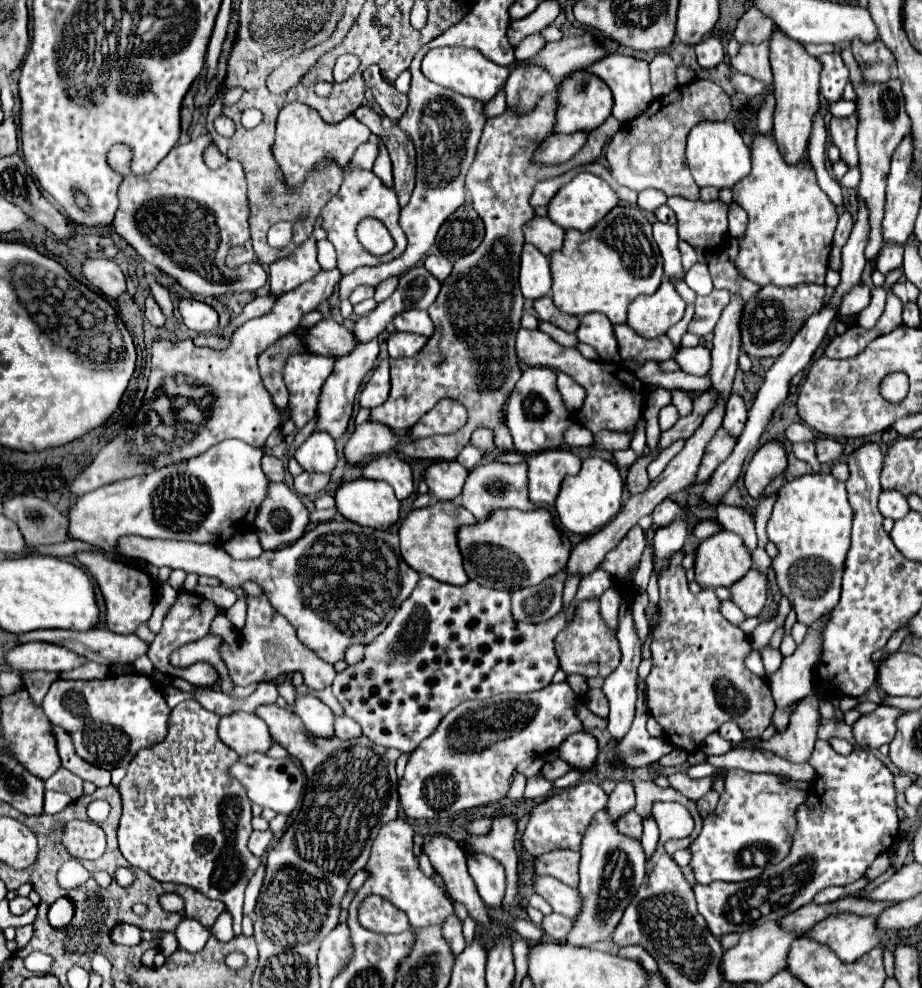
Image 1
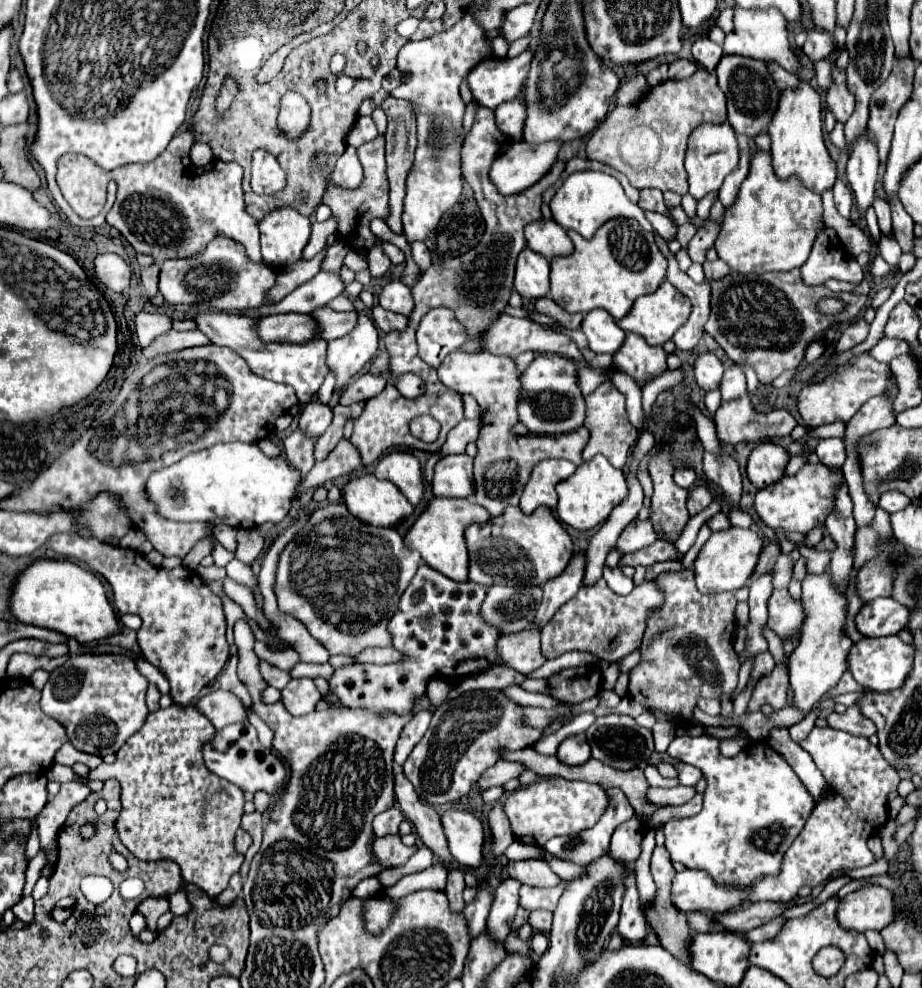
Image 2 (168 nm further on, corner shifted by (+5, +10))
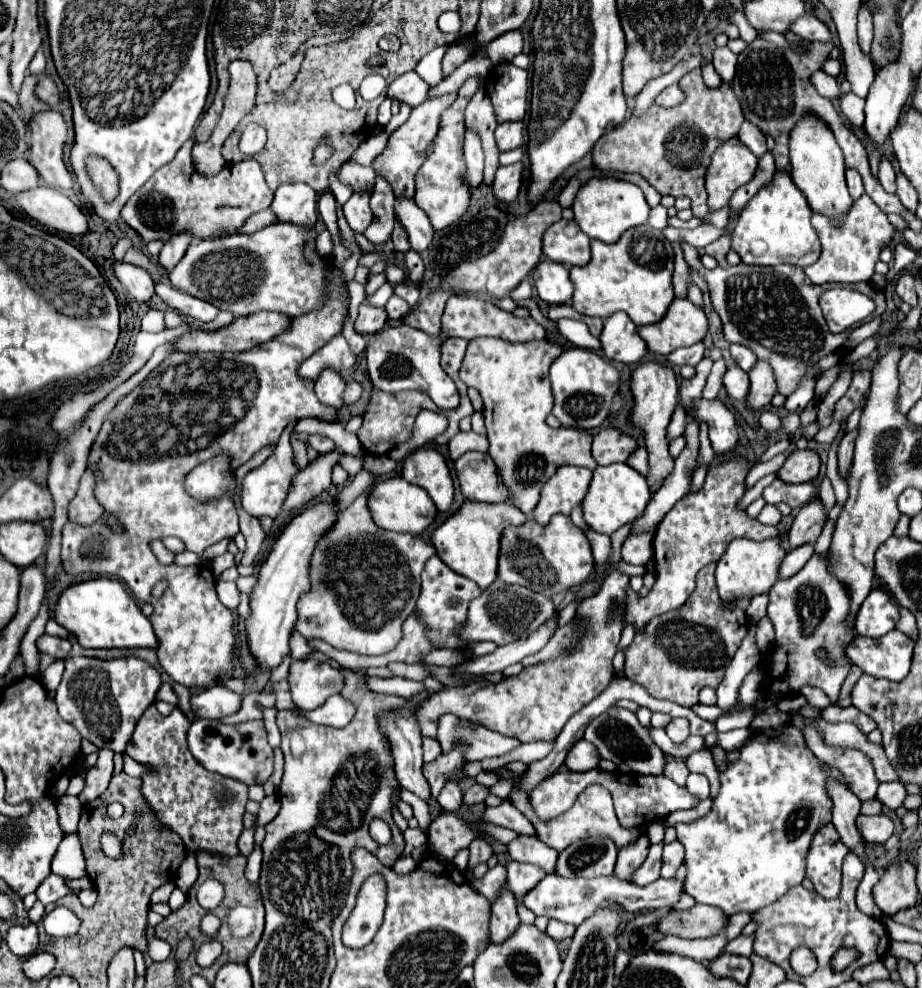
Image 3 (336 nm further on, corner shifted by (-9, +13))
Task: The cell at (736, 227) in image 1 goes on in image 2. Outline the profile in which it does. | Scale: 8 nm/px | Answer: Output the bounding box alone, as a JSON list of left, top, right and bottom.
[719,146,751,208]

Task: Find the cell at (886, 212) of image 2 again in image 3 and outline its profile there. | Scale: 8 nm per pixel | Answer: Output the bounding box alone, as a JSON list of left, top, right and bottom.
[879,159,895,193]

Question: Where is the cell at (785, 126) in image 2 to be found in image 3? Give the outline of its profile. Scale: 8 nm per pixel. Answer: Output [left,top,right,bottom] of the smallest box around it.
[789,119,853,225]

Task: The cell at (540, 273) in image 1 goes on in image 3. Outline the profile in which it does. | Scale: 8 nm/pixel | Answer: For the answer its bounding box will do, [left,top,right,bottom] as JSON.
[533,261,573,305]

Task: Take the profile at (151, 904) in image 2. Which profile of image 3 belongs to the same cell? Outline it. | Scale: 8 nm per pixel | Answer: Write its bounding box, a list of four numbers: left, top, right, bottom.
[151,881,173,903]

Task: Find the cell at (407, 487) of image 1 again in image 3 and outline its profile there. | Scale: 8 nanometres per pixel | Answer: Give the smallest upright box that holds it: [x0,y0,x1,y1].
[403,447,455,511]

